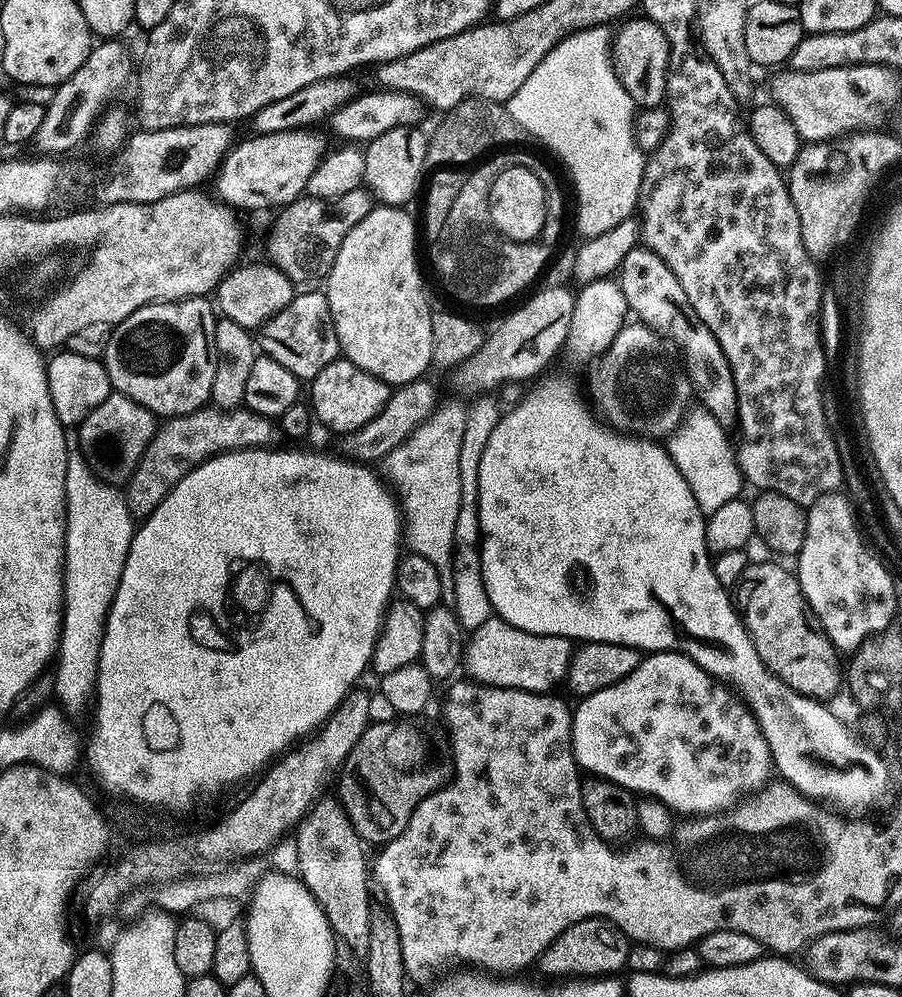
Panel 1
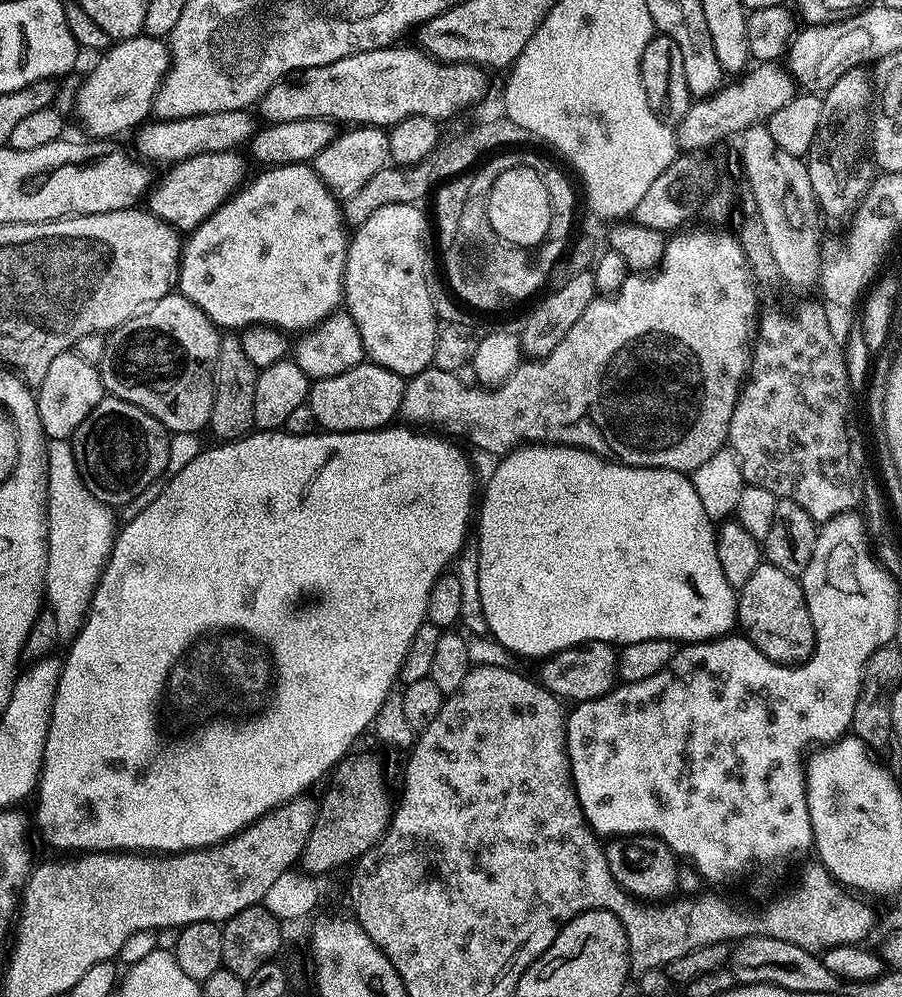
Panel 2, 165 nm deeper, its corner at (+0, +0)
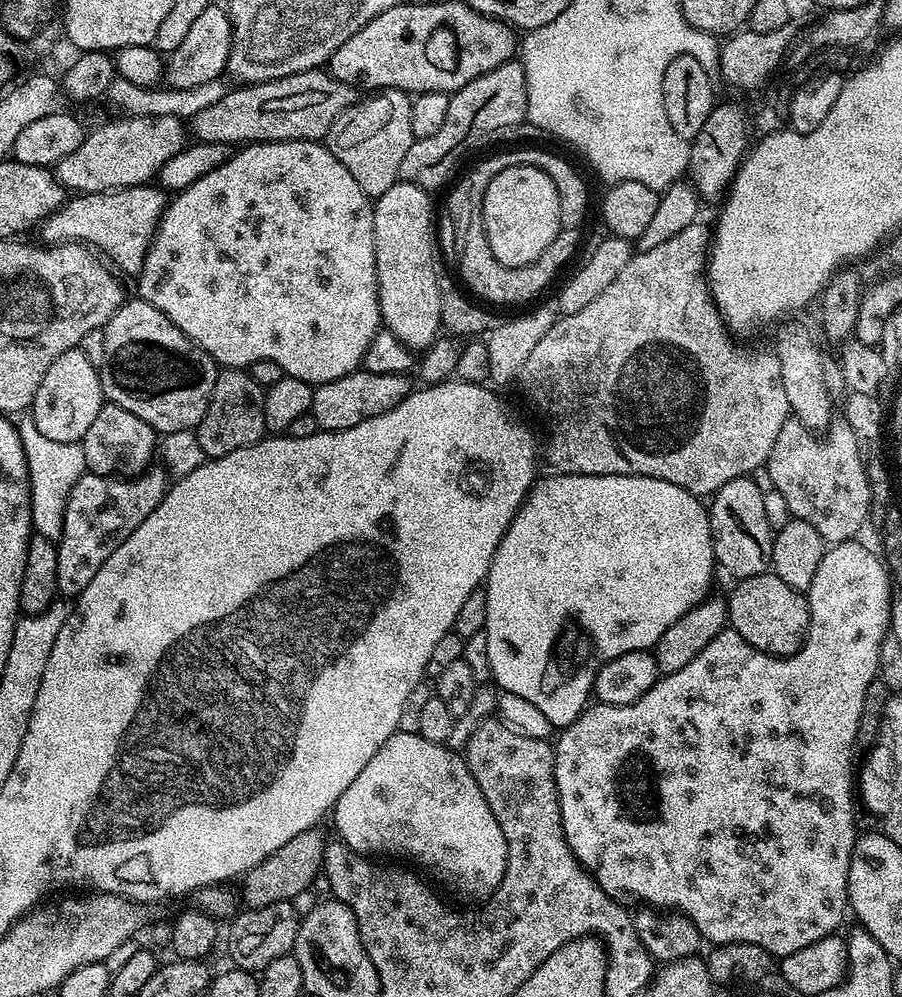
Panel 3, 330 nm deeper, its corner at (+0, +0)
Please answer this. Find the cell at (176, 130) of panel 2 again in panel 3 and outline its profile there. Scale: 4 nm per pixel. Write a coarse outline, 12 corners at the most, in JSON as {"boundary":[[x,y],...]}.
{"boundary":[[125,115],[54,165],[76,194],[149,183],[186,124]]}

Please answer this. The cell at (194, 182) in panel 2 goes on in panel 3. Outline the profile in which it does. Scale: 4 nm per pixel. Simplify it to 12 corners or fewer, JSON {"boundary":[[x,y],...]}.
{"boundary":[[151,183],[76,194],[41,241],[83,244],[139,277],[165,193]]}

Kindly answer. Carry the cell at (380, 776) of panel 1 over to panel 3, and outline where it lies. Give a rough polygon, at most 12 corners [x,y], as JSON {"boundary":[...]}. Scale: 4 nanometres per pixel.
{"boundary":[[319,827],[242,877],[245,909],[295,901],[321,875]]}

